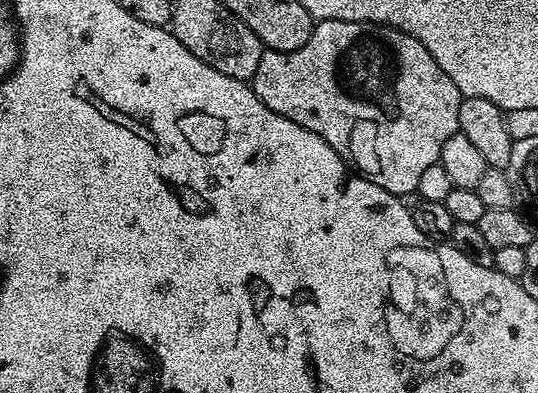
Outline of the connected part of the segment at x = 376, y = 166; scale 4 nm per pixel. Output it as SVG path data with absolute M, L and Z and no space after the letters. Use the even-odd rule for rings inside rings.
M320 19L314 25L311 36L307 44L303 44L303 48L295 48L295 52L262 49L259 68L255 68L255 76L251 80L251 85L259 96L259 100L263 100L263 104L267 104L271 112L279 112L279 116L287 116L287 120L295 120L295 124L307 128L307 132L315 132L315 136L323 136L323 140L327 140L327 144L331 144L331 148L335 148L339 157L351 164L352 169L358 175L368 178L379 188L398 196L412 195L416 191L423 171L431 168L431 164L441 161L443 144L447 144L447 140L451 140L451 136L458 133L459 104L462 99L459 88L455 88L451 76L447 76L447 72L443 72L443 68L435 64L435 56L431 56L431 52L427 52L427 48L423 48L423 44L415 40L415 36L397 30L393 26L382 26L375 22Z

